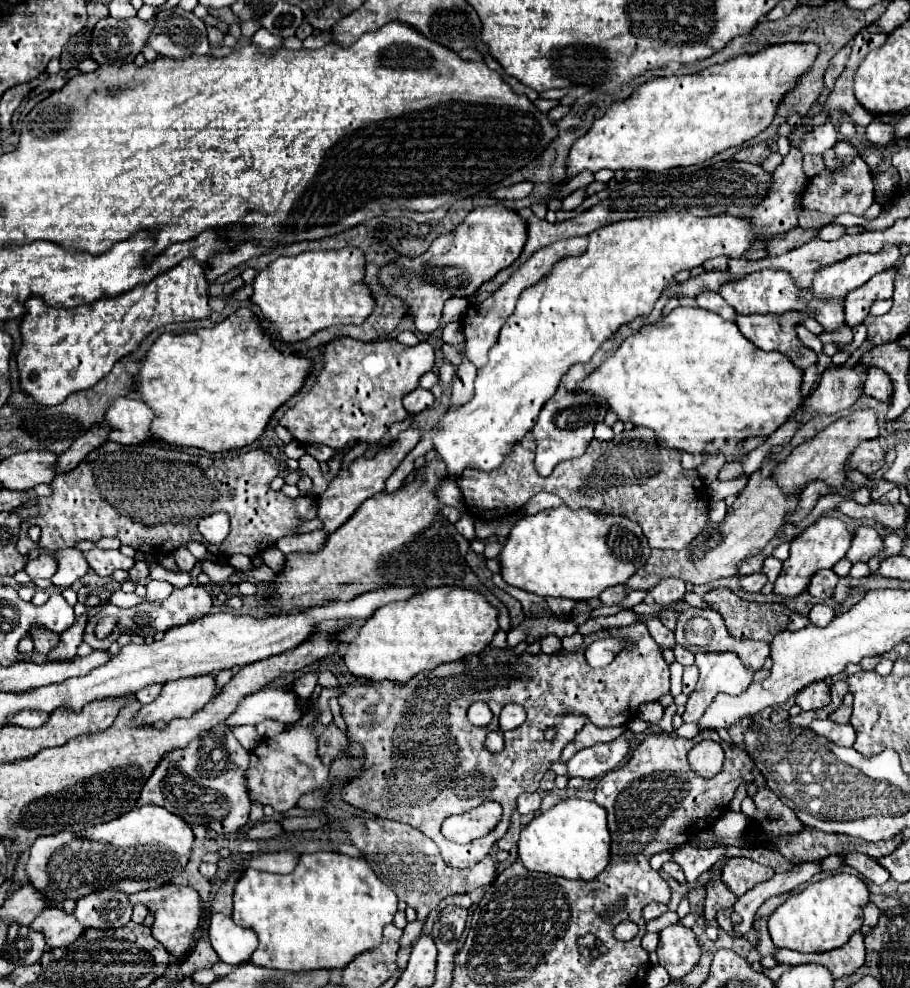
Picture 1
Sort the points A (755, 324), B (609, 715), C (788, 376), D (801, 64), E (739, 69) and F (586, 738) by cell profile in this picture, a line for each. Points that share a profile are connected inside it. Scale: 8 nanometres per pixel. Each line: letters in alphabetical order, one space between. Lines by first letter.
A
B
C
D E
F

